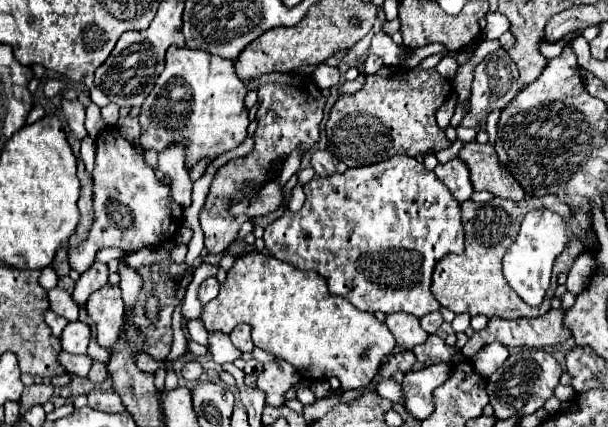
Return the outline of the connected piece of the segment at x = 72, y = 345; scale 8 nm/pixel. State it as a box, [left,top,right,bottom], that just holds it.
[61,322,91,354]

